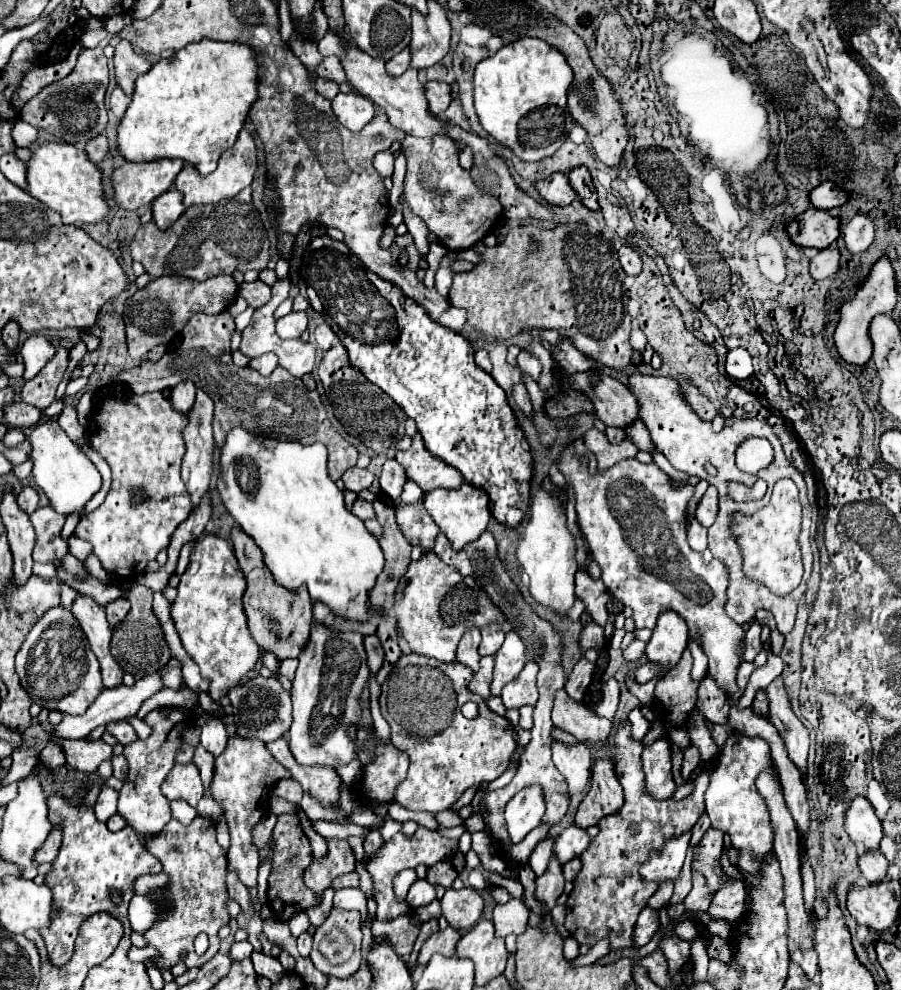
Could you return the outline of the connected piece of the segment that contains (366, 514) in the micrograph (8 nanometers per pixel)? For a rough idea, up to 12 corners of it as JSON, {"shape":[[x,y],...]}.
{"shape":[[354,501],[352,513],[362,521],[376,519],[372,503]]}

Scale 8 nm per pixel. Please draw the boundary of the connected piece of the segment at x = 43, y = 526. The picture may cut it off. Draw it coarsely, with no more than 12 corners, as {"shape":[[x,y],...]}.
{"shape":[[50,505],[30,515],[34,561],[54,563],[68,553],[60,535],[66,517]]}

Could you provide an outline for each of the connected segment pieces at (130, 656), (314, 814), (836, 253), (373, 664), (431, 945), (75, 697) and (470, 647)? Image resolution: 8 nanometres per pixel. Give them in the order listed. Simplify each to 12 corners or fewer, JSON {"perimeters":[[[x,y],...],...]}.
{"perimeters":[[[132,581],[110,651],[136,679],[170,659],[152,591]],[[304,793],[302,811],[308,819],[344,821],[344,811],[330,813]],[[830,245],[810,261],[810,275],[826,279],[838,271],[840,249]],[[376,635],[364,639],[372,675],[384,663],[384,649]],[[452,927],[426,939],[418,963],[426,965],[434,953],[452,957],[460,933]],[[66,607],[38,619],[16,655],[32,701],[82,715],[104,689]],[[468,631],[458,649],[458,663],[478,671],[480,631]]]}

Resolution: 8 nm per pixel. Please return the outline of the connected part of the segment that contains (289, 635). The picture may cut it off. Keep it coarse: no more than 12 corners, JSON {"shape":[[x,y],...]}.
{"shape":[[238,525],[230,539],[248,583],[244,611],[260,649],[298,659],[312,599],[276,585]]}

